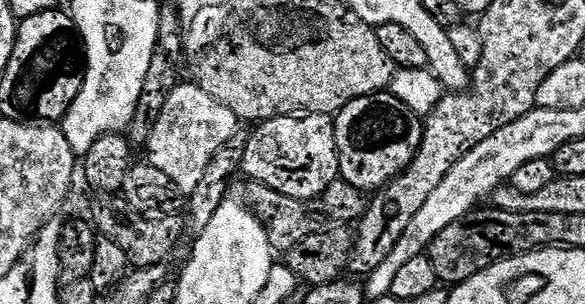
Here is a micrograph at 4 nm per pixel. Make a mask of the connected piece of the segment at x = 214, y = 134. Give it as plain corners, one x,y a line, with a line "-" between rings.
178,83
171,91
163,105
161,113
152,123
151,135
146,144
146,150
149,151
147,162
165,173
166,177
176,185
181,196
189,197
196,189
196,185
202,182
202,176
208,166
213,161
214,155
234,137
240,129
240,120
230,109
226,109
218,101
214,101
208,93
204,91
203,86
192,83

